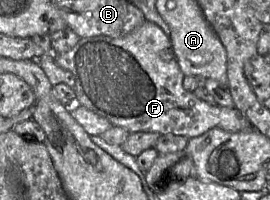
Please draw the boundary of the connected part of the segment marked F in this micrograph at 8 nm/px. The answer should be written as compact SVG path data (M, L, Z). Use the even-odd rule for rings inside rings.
M144 21L133 32L120 38L94 36L80 38L78 43L61 54L55 54L55 62L70 71L75 78L76 103L100 116L113 126L126 129L129 133L156 132L160 135L174 134L194 138L215 127L229 132L239 132L253 128L252 124L236 108L228 108L207 103L183 87L184 73L179 67L171 40L158 25Z

